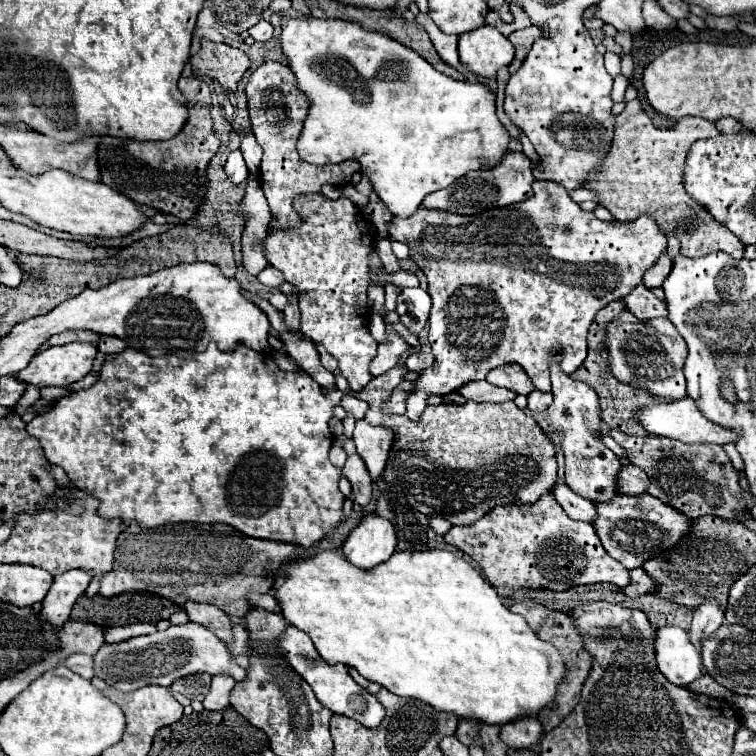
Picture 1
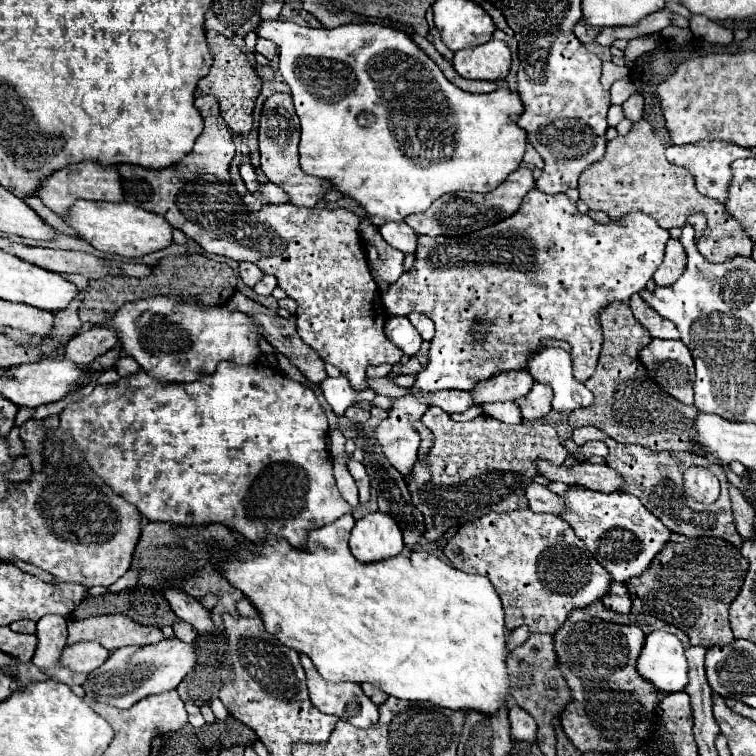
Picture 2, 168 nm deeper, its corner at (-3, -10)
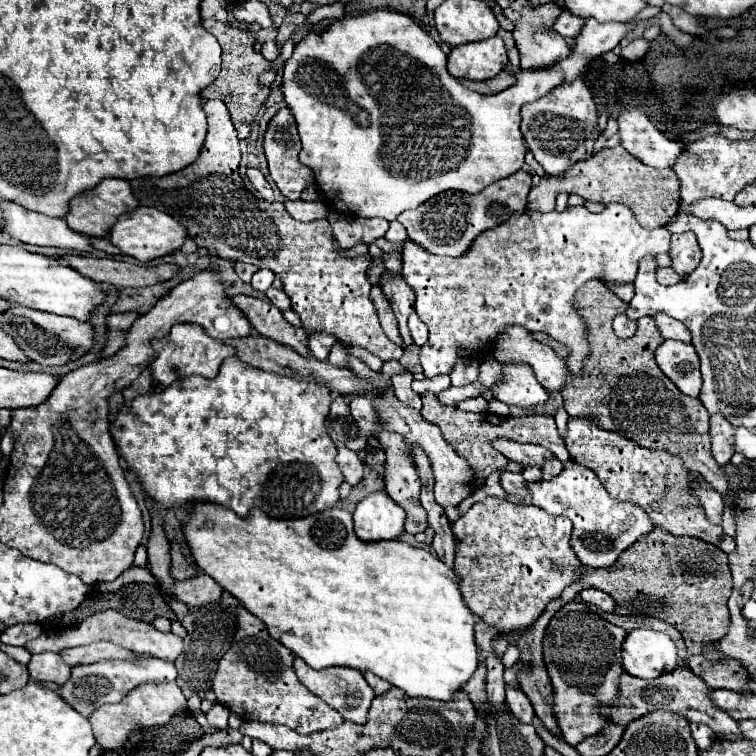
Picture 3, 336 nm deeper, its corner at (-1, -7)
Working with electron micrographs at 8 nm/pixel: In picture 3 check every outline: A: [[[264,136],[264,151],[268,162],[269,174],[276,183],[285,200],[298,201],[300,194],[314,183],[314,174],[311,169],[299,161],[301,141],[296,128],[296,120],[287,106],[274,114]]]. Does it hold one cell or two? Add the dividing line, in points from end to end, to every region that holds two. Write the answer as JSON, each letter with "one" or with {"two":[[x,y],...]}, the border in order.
{"A":"one"}

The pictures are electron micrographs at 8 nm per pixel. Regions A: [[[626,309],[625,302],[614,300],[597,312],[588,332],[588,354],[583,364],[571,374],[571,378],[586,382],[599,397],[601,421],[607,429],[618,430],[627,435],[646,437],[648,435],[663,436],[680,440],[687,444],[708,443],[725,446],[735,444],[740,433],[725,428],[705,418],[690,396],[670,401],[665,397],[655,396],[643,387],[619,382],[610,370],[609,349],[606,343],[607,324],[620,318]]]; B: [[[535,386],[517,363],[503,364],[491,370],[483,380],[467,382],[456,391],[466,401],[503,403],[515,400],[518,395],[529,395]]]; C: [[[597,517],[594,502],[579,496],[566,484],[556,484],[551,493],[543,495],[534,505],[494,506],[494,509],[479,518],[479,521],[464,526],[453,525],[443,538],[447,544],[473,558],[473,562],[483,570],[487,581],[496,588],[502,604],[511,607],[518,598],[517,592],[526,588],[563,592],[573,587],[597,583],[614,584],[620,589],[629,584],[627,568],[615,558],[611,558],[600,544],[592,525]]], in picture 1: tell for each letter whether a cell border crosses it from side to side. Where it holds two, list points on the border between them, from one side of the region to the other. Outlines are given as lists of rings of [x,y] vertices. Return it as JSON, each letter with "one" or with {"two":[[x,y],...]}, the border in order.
{"A":{"two":[[669,401],[650,402],[636,412],[635,418],[648,434]]},"B":{"two":[[483,379],[501,387],[518,394]]},"C":{"two":[[551,492],[568,517],[591,524]]}}

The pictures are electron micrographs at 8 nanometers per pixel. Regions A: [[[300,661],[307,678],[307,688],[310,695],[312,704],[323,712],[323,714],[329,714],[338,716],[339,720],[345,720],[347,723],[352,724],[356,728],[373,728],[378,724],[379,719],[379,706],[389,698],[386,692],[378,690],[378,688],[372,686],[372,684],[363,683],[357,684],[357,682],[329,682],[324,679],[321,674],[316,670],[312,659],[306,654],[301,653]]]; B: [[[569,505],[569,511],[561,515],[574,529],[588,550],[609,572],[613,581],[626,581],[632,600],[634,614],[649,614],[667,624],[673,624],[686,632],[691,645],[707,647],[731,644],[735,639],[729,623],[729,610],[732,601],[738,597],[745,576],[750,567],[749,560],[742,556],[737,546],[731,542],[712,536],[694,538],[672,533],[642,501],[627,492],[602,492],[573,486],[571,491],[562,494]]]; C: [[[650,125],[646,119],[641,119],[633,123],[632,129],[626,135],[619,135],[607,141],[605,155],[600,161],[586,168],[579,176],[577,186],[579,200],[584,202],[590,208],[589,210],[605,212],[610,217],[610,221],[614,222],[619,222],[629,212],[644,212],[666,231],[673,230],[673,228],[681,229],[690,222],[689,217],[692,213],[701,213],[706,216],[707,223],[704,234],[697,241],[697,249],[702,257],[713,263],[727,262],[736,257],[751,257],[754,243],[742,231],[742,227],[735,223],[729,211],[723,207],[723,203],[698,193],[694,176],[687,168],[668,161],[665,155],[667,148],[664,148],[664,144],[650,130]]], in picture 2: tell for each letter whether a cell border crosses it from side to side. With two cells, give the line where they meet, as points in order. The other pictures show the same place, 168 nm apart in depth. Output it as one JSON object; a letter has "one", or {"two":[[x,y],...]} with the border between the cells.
{"A":{"two":[[361,685],[362,691],[378,707]]},"B":{"two":[[673,533],[644,571],[626,581]]},"C":"one"}

